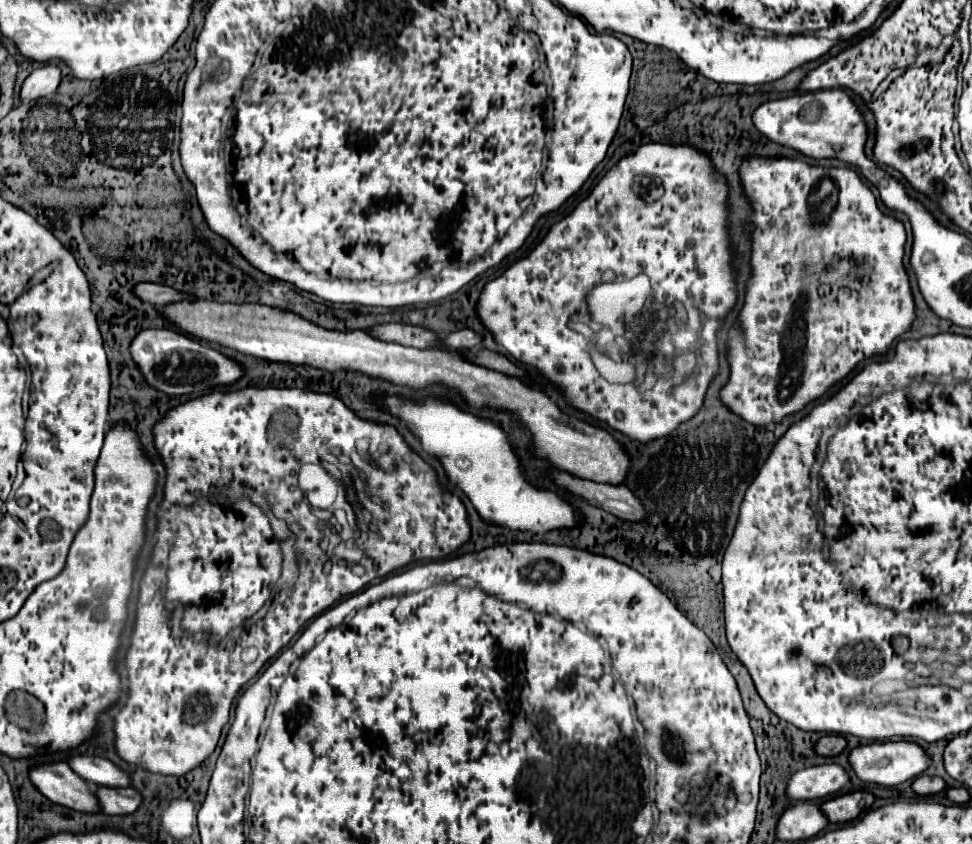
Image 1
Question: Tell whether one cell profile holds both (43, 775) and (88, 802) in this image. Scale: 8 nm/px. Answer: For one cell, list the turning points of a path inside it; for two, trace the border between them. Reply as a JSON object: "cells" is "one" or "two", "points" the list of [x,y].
{"cells":"one","points":[[65,788]]}

